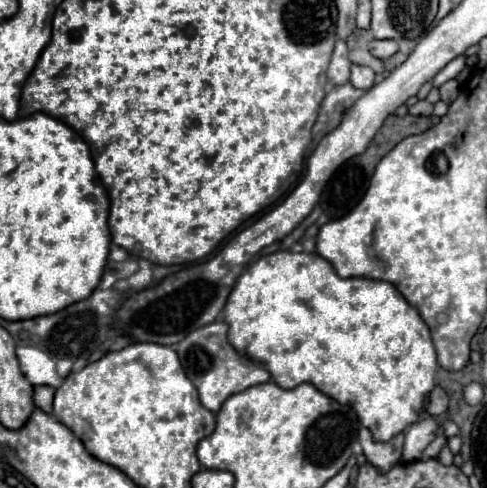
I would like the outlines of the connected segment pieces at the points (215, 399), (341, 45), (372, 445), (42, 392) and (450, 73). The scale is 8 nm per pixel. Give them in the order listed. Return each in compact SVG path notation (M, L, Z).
M212 322L210 326L202 326L202 330L194 330L194 334L188 334L182 342L176 344L176 352L182 362L182 368L198 388L200 402L214 414L220 410L220 406L228 396L270 380L270 374L266 368L262 368L260 364L256 364L246 356L240 356L228 344L226 332L228 332L226 322Z
M344 40L336 42L330 66L328 66L328 78L332 80L332 84L346 84L350 78L350 66L352 62L348 60L348 48Z
M360 428L358 440L362 444L362 450L372 466L376 466L380 472L388 472L400 458L402 458L402 446L404 446L404 434L396 434L388 442L376 442L368 428Z
M36 386L34 388L34 404L46 414L52 414L52 400L54 400L56 388L52 386Z
M462 54L462 56L458 56L458 58L454 58L454 60L450 60L436 76L434 76L434 86L436 88L440 88L444 82L448 82L448 80L452 80L452 78L456 78L458 76L458 72L462 70L466 66L466 56Z

